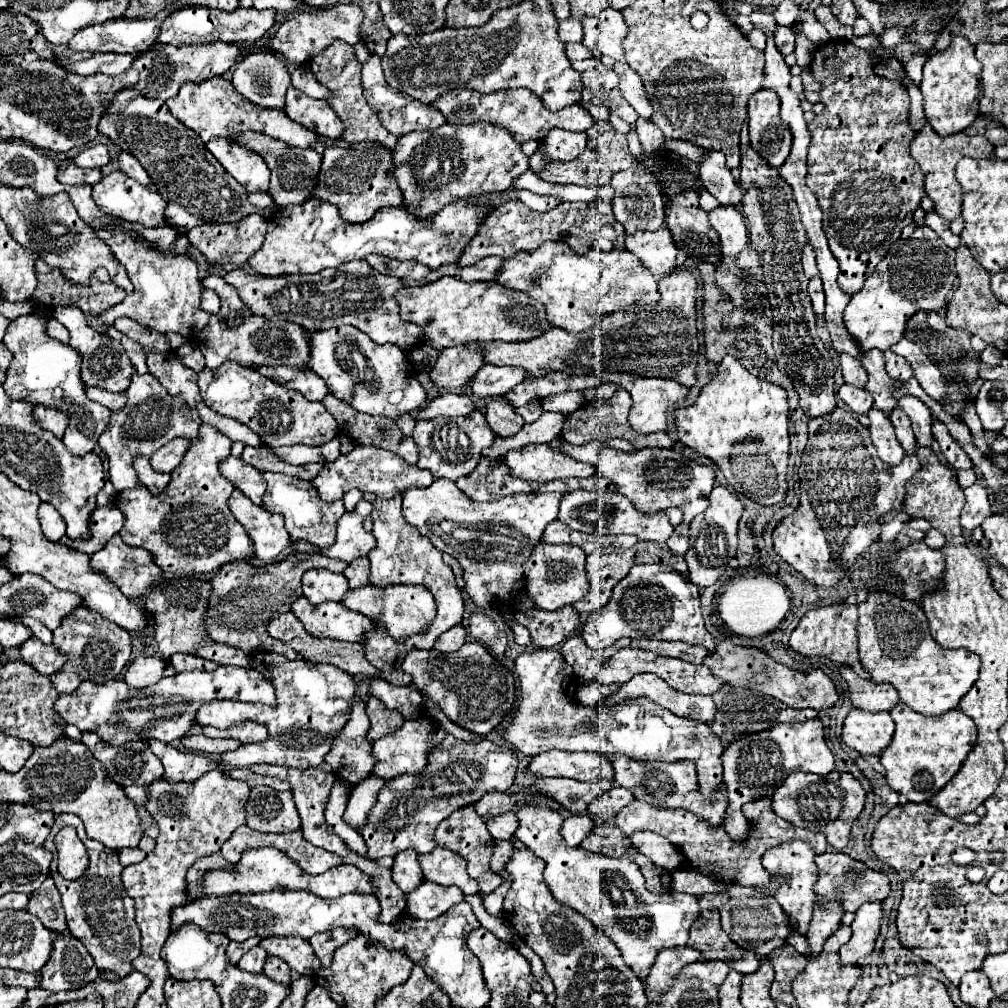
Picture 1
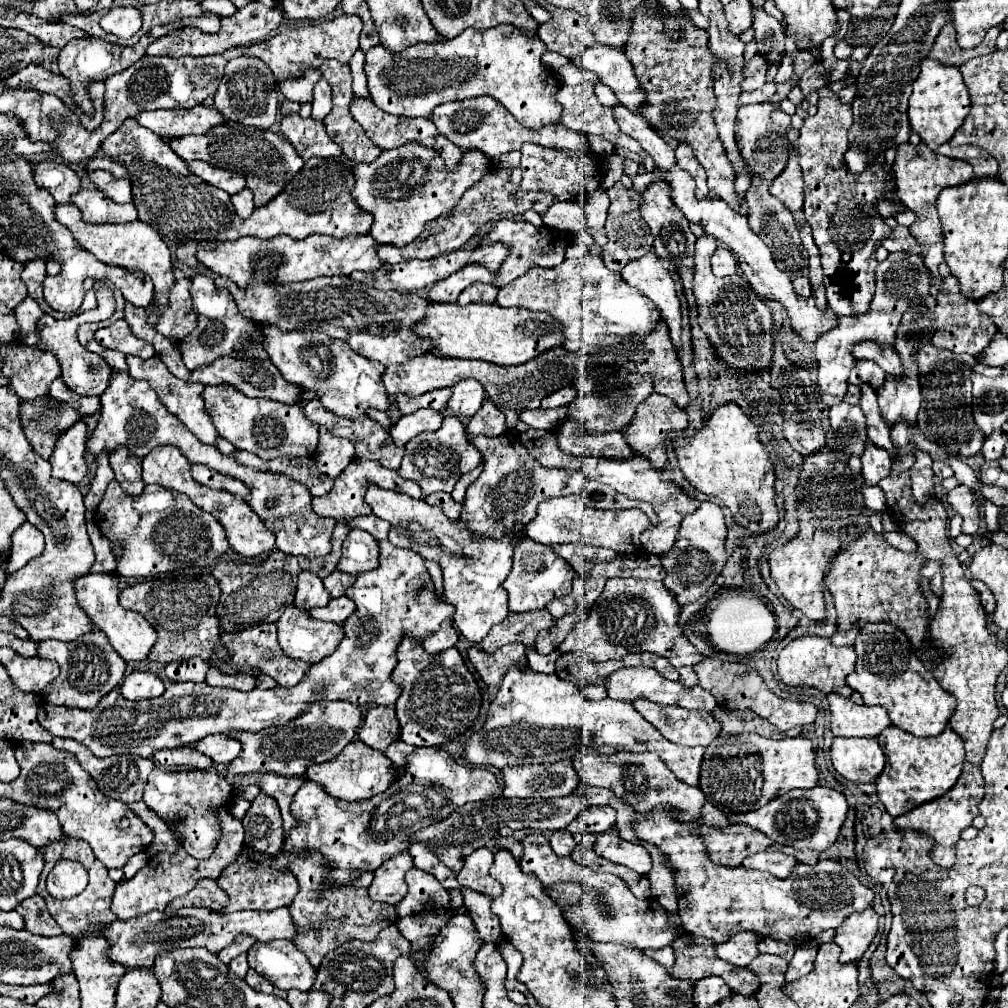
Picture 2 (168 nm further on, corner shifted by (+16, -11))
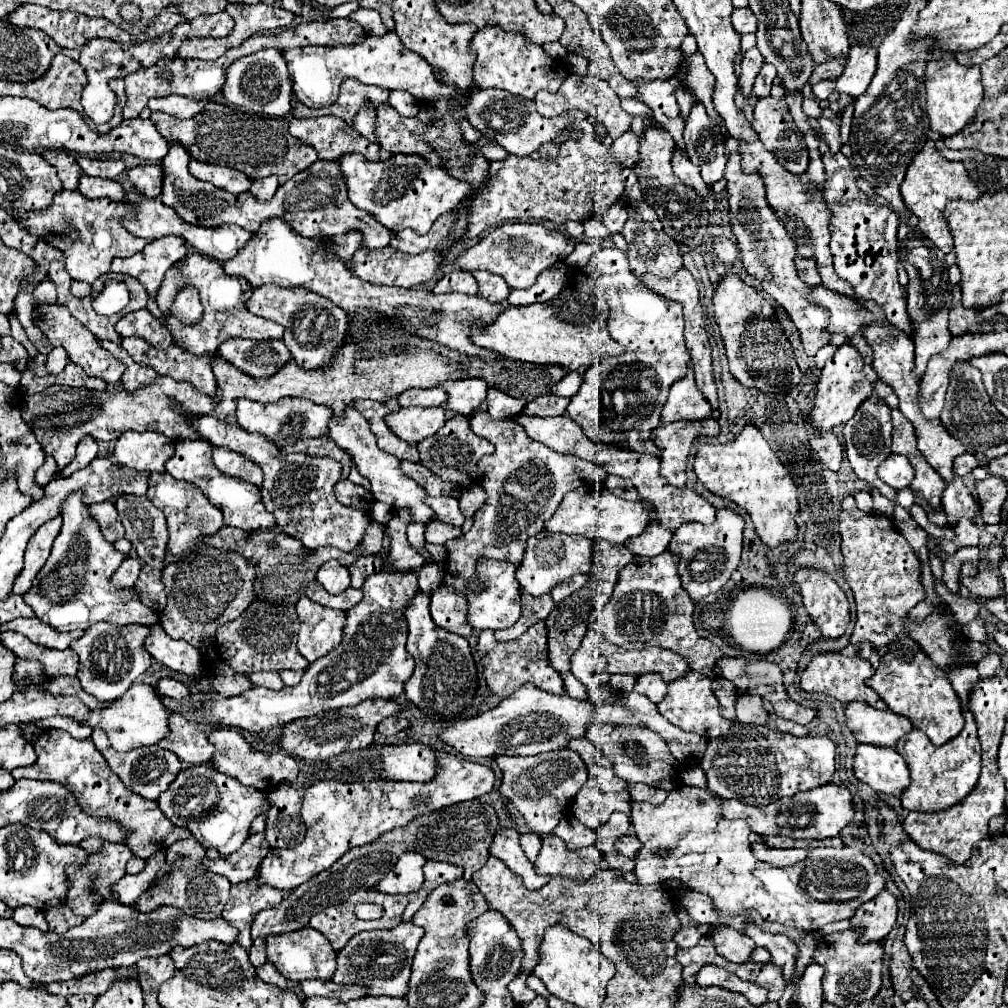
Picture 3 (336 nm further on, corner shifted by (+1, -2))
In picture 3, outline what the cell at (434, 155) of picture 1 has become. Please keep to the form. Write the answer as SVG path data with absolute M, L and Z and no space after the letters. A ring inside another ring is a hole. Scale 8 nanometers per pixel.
M345 154L339 158L351 202L375 214L375 218L391 232L411 228L417 234L427 234L433 222L447 210L455 210L471 192L467 180L455 180L445 168L431 166L419 154L393 154L387 160L369 162L359 154Z

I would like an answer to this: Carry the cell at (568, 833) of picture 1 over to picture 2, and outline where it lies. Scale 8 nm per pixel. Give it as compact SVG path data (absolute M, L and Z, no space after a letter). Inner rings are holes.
M560 829L560 831L554 831L552 833L550 845L552 845L552 849L554 849L556 855L566 857L566 855L570 855L574 851L576 841L574 841L574 835L572 833L568 833L566 829Z

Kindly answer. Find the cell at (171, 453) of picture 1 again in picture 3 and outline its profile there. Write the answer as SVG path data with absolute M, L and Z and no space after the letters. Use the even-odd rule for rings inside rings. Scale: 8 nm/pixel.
M177 440L175 444L175 456L165 464L167 472L175 476L177 480L187 480L201 488L201 492L209 498L209 502L217 508L221 508L225 524L235 526L241 530L261 530L261 528L275 528L275 516L265 510L261 502L259 488L253 484L247 484L245 480L231 478L223 472L219 472L211 462L211 444L203 440Z

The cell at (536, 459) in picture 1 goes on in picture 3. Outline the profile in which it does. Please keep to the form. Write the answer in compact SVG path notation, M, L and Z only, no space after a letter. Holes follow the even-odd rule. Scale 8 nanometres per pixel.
M485 410L471 416L471 430L493 442L495 452L491 456L483 456L477 466L477 478L487 494L487 500L475 512L473 528L459 538L447 540L445 544L449 562L445 566L443 584L455 586L459 594L465 594L465 582L475 576L477 558L507 560L517 566L523 560L527 538L539 534L543 522L553 516L565 494L583 484L603 482L607 478L607 472L601 466L577 456L553 452L545 444L531 440L521 424L513 420L495 422Z

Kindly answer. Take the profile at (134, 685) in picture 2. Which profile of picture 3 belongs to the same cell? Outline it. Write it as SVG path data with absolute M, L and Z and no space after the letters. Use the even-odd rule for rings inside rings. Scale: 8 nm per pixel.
M165 676L165 678L161 678L159 682L157 682L157 690L163 694L163 696L169 696L169 698L173 698L173 700L177 700L177 702L181 702L189 692L187 692L187 686L183 684L183 682L179 682L179 680L175 680L175 678L169 678L169 676Z

